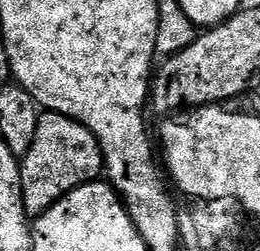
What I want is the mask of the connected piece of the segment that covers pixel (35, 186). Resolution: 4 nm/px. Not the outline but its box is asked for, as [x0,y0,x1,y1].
[19,111,104,216]

